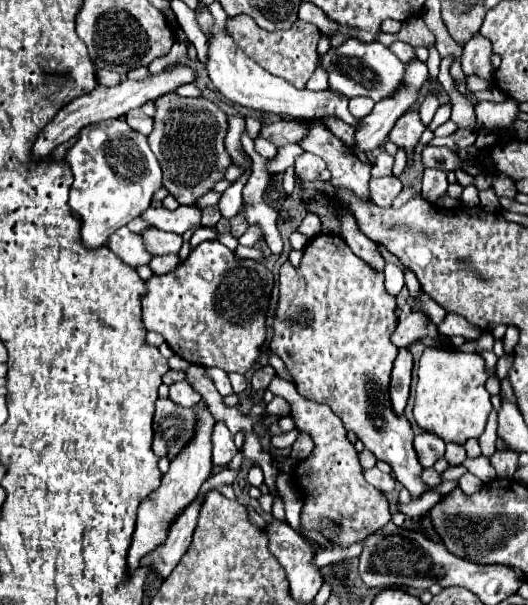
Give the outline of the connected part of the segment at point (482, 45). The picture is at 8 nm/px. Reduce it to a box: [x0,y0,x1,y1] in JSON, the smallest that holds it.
[461,34,495,78]

